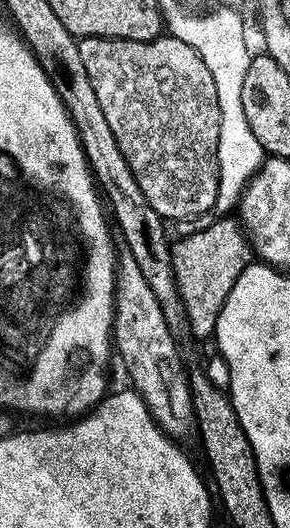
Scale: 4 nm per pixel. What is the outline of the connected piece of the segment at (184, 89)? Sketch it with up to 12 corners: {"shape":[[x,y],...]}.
{"shape":[[163,34],[81,61],[163,220],[220,201],[215,69]]}

